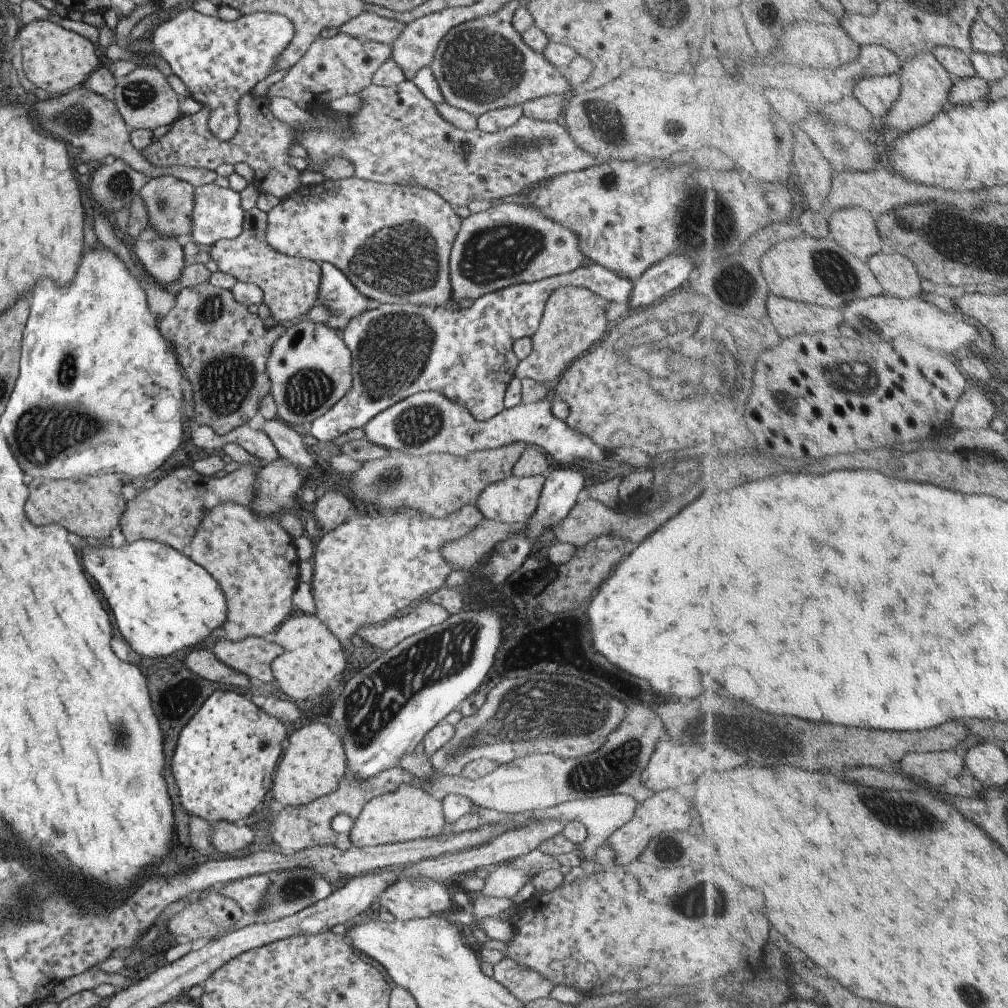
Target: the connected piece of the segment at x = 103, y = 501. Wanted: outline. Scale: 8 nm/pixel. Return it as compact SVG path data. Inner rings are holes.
M101 475L101 476L86 476L82 480L73 480L73 479L59 479L57 482L53 482L53 480L45 480L42 478L35 478L35 480L31 480L31 484L29 484L29 498L27 498L27 502L25 502L25 516L27 516L27 520L31 522L31 524L37 524L37 526L41 526L41 524L49 524L49 522L45 522L45 520L55 520L55 524L59 524L59 526L63 526L65 530L69 530L69 532L73 532L73 534L77 534L77 536L89 536L95 534L97 538L107 538L110 535L110 532L113 530L115 526L117 526L119 519L122 517L122 514L125 510L125 501L121 496L121 475Z

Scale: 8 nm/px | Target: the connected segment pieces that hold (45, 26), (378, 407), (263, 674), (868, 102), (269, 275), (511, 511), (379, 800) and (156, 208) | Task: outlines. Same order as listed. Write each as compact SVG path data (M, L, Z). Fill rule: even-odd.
M47 19L20 25L17 40L21 46L23 79L27 86L34 85L49 94L59 94L71 89L71 86L81 85L86 76L104 62L95 55L96 43Z
M585 262L571 272L553 275L532 283L511 285L483 296L477 297L469 308L459 308L454 300L447 300L438 307L412 305L407 303L380 304L375 308L362 312L339 326L341 338L351 353L351 388L325 413L311 423L309 434L319 440L335 440L344 432L363 427L365 423L385 410L388 406L418 393L419 391L435 391L441 396L460 404L478 421L489 420L503 410L503 393L505 386L514 376L515 364L505 363L505 352L511 352L514 340L531 338L537 330L546 298L556 288L576 286L589 289L598 297L613 300L626 306L627 294L631 292L632 282L626 278L615 276L593 262Z
M246 636L238 641L217 639L212 646L215 658L246 674L252 682L271 683L274 680L271 661L282 653L282 648L270 637Z
M899 75L866 78L860 80L854 88L855 98L879 120L892 110L901 93L902 82Z
M256 206L244 211L239 236L219 239L212 244L208 255L217 264L217 271L231 275L236 281L251 283L262 292L262 302L269 308L269 322L288 325L303 316L318 300L320 268L316 262L290 257L277 252L265 240L266 213Z
M511 475L489 483L478 496L476 508L483 517L506 525L523 524L535 510L544 475Z
M411 783L400 785L392 793L368 800L354 820L349 838L357 848L430 839L446 831L444 822L442 801L429 790L415 788Z
M161 174L148 179L138 192L148 216L148 226L163 239L179 241L180 236L190 235L190 217L194 208L193 192L194 187L189 182L171 175Z

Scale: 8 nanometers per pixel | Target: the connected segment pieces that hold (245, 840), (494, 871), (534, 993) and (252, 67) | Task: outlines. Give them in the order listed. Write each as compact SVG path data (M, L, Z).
M218 821L211 824L210 843L223 858L238 856L237 852L245 850L253 842L253 831L249 826L235 826L233 823Z
M510 861L499 862L487 868L489 876L485 878L479 895L489 898L509 898L515 896L525 881L531 880L534 873L531 870L513 870L513 868L503 867L503 864L508 864Z
M507 955L492 966L492 977L522 1001L547 998L554 987L549 979Z
M193 9L181 11L172 20L152 30L150 39L157 56L169 65L169 70L177 76L189 90L189 96L205 107L208 112L208 132L219 140L229 140L236 133L238 123L237 101L263 78L276 71L276 63L281 51L292 41L294 26L283 15L268 12L254 12L241 15L232 21L222 21L206 16Z

